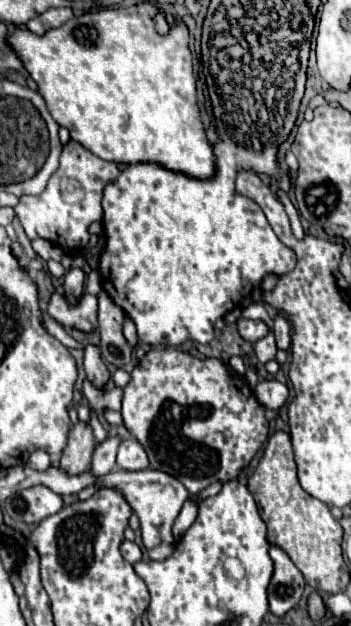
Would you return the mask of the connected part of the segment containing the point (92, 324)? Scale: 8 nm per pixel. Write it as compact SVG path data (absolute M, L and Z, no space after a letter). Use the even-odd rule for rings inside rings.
M58 293L48 303L48 315L52 319L56 319L64 327L76 327L86 333L98 327L96 309L98 309L98 297L90 293L84 293L76 305L68 305L68 301Z

